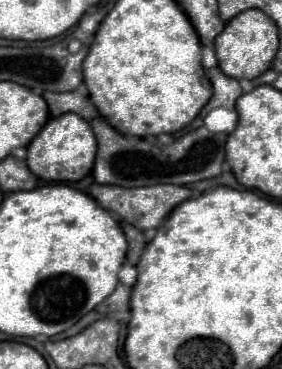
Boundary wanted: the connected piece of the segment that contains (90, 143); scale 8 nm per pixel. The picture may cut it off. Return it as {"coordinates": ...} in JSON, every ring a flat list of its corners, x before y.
{"coordinates":[[74,112,62,114,58,118,50,118,48,124,36,134,36,138,28,144,28,168,42,180,48,182,78,182,90,174,94,166,96,154,96,138,90,124]]}

